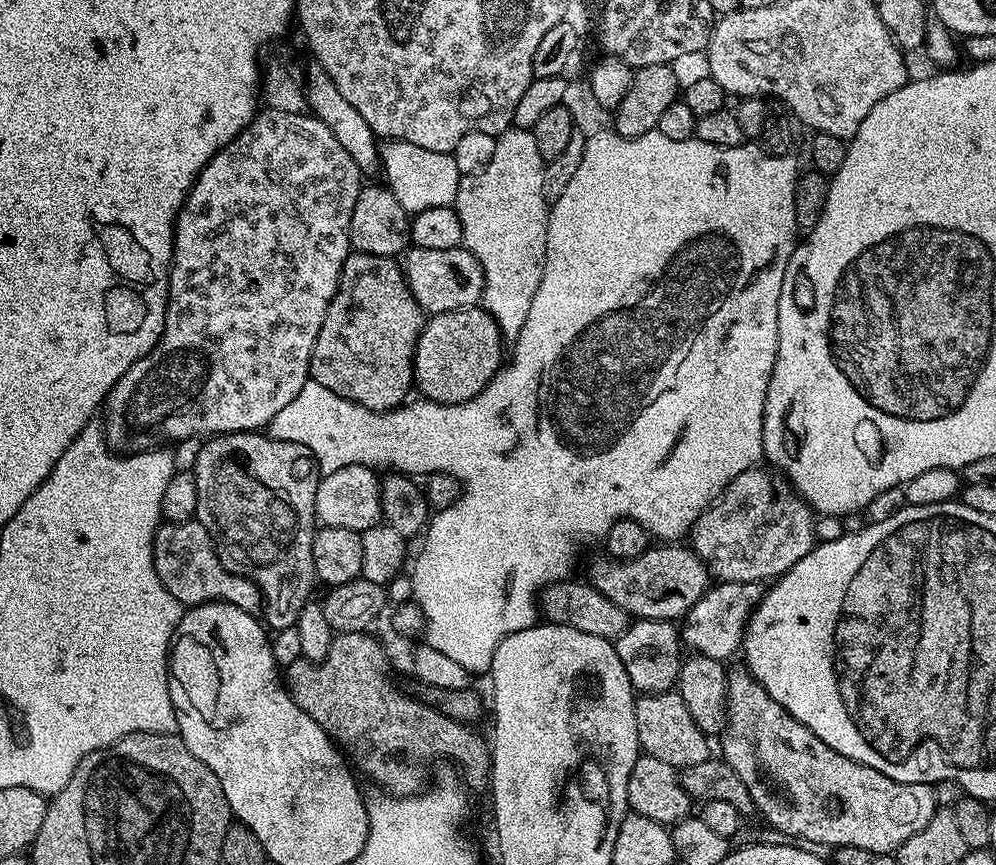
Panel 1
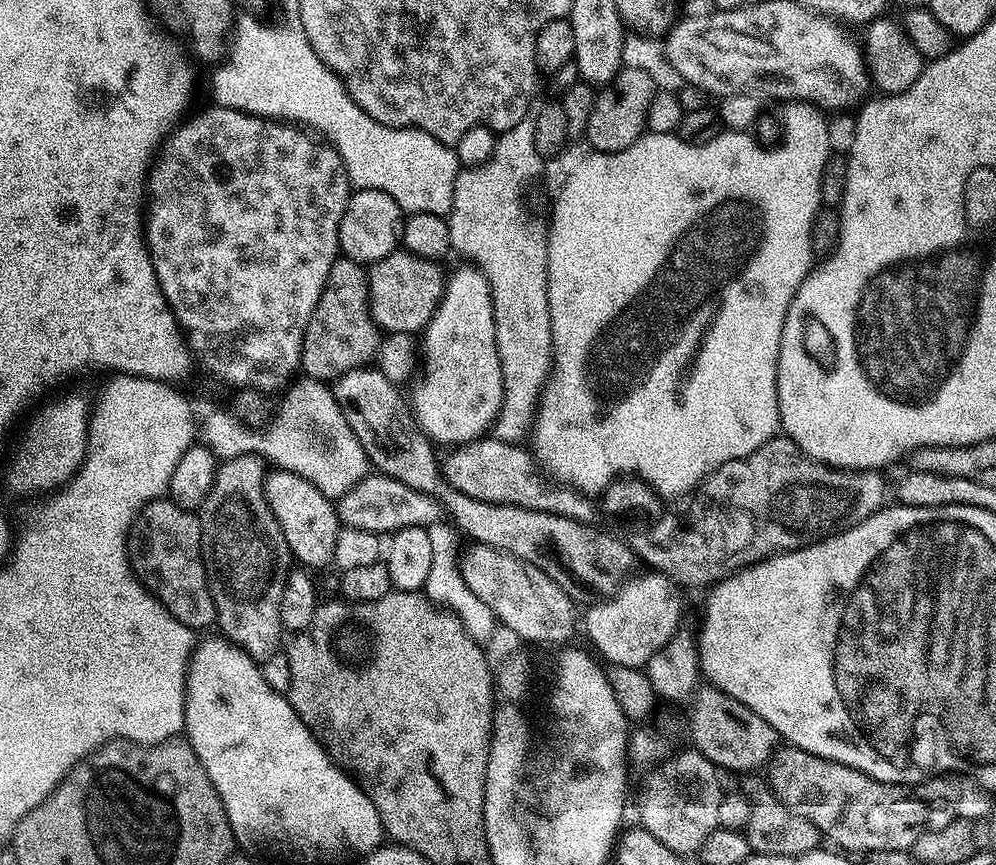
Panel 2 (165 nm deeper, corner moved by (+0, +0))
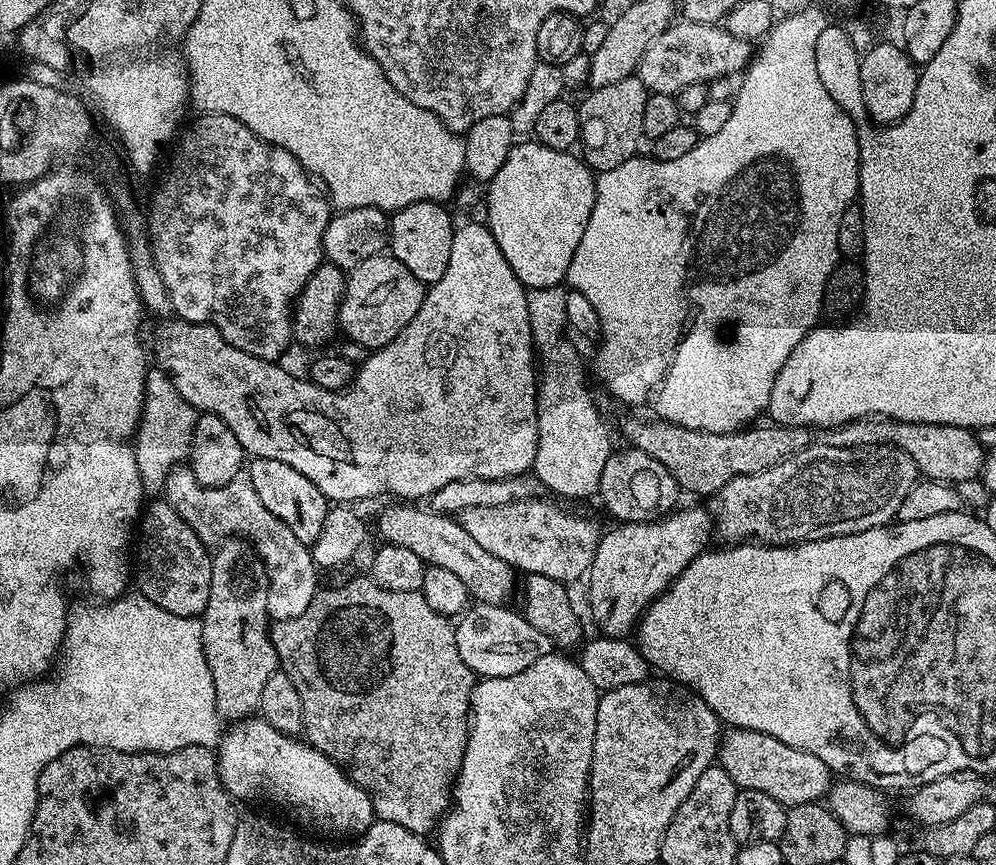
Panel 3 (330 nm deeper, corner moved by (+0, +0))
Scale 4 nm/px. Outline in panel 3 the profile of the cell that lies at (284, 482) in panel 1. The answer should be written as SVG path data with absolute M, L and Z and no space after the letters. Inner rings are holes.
M243 538L225 539L212 552L210 598L202 617L202 642L221 721L249 719L258 709L266 680L277 672L278 661L270 635L268 574L263 560Z

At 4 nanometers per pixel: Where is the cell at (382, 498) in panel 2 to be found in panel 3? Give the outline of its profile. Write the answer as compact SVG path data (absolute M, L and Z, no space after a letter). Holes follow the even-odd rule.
M551 499L519 500L506 502L498 506L466 506L466 510L455 513L455 520L486 550L486 554L494 554L494 558L502 558L517 573L533 576L542 574L546 578L554 578L561 582L576 580L585 575L594 562L594 554L600 545L602 528L599 528L588 516L579 516L568 508L559 508Z

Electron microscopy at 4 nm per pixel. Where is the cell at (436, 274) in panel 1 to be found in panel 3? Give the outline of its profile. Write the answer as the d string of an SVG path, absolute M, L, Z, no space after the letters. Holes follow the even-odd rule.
M390 254L366 258L358 267L347 273L344 282L344 297L340 299L340 319L338 328L364 350L385 348L418 314L424 305L426 286L402 262Z

